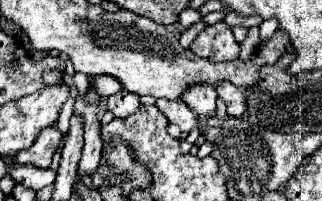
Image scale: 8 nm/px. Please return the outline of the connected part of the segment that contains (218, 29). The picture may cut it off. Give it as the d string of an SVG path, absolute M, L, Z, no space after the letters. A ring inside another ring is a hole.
M218 22L214 26L206 26L190 44L190 50L200 56L200 58L208 58L212 62L228 62L228 60L236 60L240 46L234 40L234 34L230 30L230 26L226 26L224 22Z

